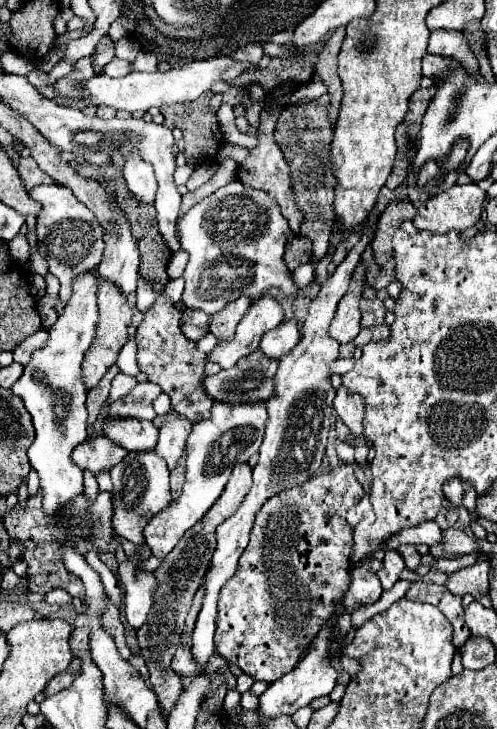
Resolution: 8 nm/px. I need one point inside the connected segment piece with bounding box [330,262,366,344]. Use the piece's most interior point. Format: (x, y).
(346, 324)

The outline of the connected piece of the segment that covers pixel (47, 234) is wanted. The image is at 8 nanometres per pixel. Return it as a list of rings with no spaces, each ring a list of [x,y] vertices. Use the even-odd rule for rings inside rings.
[[[40,184],[30,190],[30,198],[42,204],[42,210],[36,220],[36,234],[38,234],[38,250],[46,258],[50,266],[50,274],[60,280],[60,300],[68,300],[72,296],[72,280],[88,270],[94,270],[104,252],[102,240],[102,226],[96,220],[94,212],[88,210],[72,190],[60,184]]]

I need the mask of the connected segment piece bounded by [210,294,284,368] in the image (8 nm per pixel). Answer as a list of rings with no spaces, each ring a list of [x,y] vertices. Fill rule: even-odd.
[[[264,294],[244,314],[244,318],[236,328],[234,338],[230,342],[218,344],[212,350],[210,360],[218,362],[222,368],[234,366],[240,358],[254,352],[260,346],[262,336],[268,330],[274,330],[282,320],[284,320],[284,310],[280,302],[274,296]]]

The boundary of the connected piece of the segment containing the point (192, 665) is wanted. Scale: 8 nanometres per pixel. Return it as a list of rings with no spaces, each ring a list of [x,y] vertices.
[[[204,584],[200,586],[200,590],[196,592],[194,596],[194,604],[192,604],[192,610],[186,618],[186,628],[182,632],[182,642],[176,650],[176,656],[172,658],[172,670],[178,674],[178,676],[196,676],[196,674],[204,674],[204,668],[198,666],[192,658],[192,650],[190,650],[190,638],[192,638],[192,630],[194,630],[194,622],[196,622],[196,616],[198,616],[198,610],[202,608],[202,598],[204,598]]]

